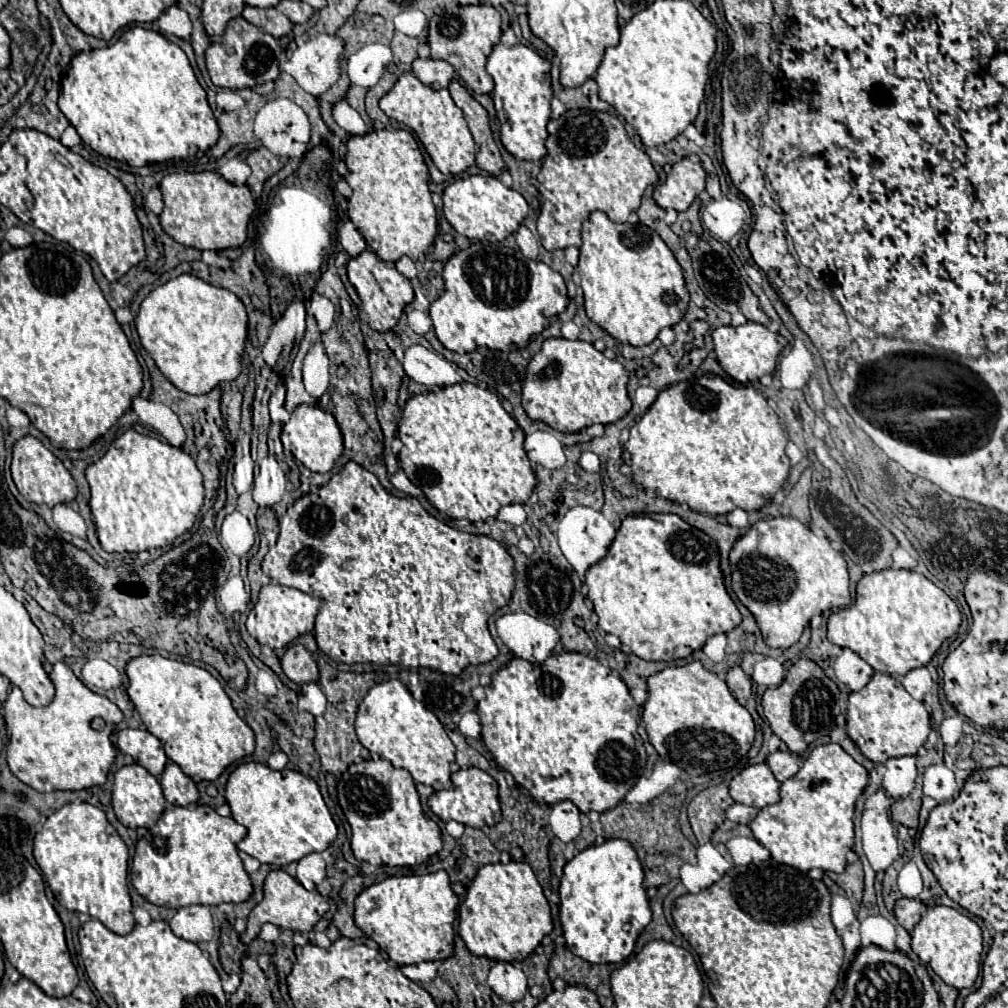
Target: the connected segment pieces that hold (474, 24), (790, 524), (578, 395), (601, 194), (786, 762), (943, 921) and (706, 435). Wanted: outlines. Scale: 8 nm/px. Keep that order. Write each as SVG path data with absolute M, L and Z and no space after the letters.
M451 4L443 12L437 12L429 20L427 40L431 46L433 60L449 62L471 92L491 94L493 92L493 78L487 74L485 62L487 62L487 56L491 54L493 46L499 44L499 36L501 36L501 14L493 6Z
M797 518L759 520L737 540L729 560L733 592L751 610L771 648L793 646L815 614L845 608L851 602L845 558L825 536L815 536Z
M547 338L541 350L531 358L527 366L527 378L523 384L523 408L531 420L541 420L561 432L579 432L591 424L613 424L631 410L627 396L629 374L621 362L609 360L605 354L595 350L593 344L583 340Z
M567 110L557 120L551 120L549 138L545 142L547 156L543 158L541 172L537 176L539 192L543 196L541 212L537 218L537 232L545 250L565 250L567 246L581 246L581 224L591 212L601 210L613 222L627 222L627 216L641 206L641 196L647 186L657 182L657 172L651 166L647 154L629 140L625 126L617 116L593 110Z
M777 750L777 752L769 754L767 764L769 764L769 768L773 770L773 774L775 774L775 778L779 782L785 782L785 780L793 778L799 772L799 764L797 764L797 760L789 752Z
M949 906L927 908L915 930L911 932L911 950L917 954L921 964L929 966L947 986L957 990L971 988L981 968L981 928L965 914Z
M707 374L707 376L699 376L695 382L679 382L673 384L665 390L659 392L657 400L653 402L653 406L641 416L639 422L633 424L631 432L629 432L629 440L623 446L623 462L631 466L633 470L633 480L639 482L645 490L653 490L657 496L679 502L679 504L687 504L691 510L695 512L703 512L703 514L711 514L711 516L719 516L719 514L729 514L735 508L743 508L743 510L761 510L763 506L767 506L773 496L783 488L787 476L789 476L789 458L785 454L785 446L787 446L787 434L775 414L775 410L767 404L767 400L753 388L753 386L741 386L741 384L729 384L723 378L715 376L715 374Z

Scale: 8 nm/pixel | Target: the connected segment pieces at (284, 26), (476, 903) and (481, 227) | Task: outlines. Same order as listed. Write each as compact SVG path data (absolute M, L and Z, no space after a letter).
M247 6L243 10L243 18L263 30L265 34L271 34L273 38L281 38L293 30L293 24L287 16L279 14L275 8L255 8Z
M525 862L487 864L471 882L467 896L459 908L459 934L473 956L489 960L521 962L525 960L541 940L553 930L549 902Z
M477 174L477 176L457 180L443 190L445 218L459 234L471 240L483 240L483 242L505 240L509 234L515 234L517 228L523 224L527 210L529 206L519 192L503 186L499 178L489 174L483 174L483 176Z

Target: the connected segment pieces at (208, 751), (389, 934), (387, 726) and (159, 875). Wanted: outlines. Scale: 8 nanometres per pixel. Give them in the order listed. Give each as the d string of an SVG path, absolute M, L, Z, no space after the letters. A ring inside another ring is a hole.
M153 654L133 658L125 672L129 678L127 694L141 714L143 724L161 740L167 758L179 764L187 776L217 780L229 764L253 754L253 730L237 716L223 686L207 670Z
M445 870L425 876L387 878L359 894L355 900L355 924L399 966L425 960L447 960L453 954L457 904L459 898L451 890Z
M389 680L373 686L359 704L355 730L369 752L389 760L395 768L405 768L415 782L429 784L435 790L453 786L451 762L455 760L455 746L437 716L415 700L403 682Z
M171 806L163 812L159 822L149 830L151 838L145 836L137 842L137 852L133 856L131 864L131 882L135 890L157 906L167 908L183 908L191 904L205 904L205 906L217 906L221 902L245 902L253 894L251 878L243 868L243 862L239 858L237 842L247 834L247 828L237 824L233 818L219 816L209 806Z

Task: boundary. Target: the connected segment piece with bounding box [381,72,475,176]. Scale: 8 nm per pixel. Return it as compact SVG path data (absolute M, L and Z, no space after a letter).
M413 72L401 74L397 84L381 98L381 110L395 122L409 126L425 146L427 154L443 174L461 174L475 164L475 142L463 112L455 106L449 90L431 90Z

